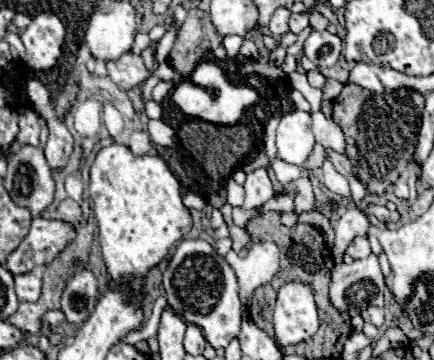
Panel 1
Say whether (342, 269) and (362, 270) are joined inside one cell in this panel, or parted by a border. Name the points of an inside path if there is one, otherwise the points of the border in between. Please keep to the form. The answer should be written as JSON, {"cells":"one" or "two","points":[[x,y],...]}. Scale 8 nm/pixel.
{"cells":"one","points":[[352,269]]}

